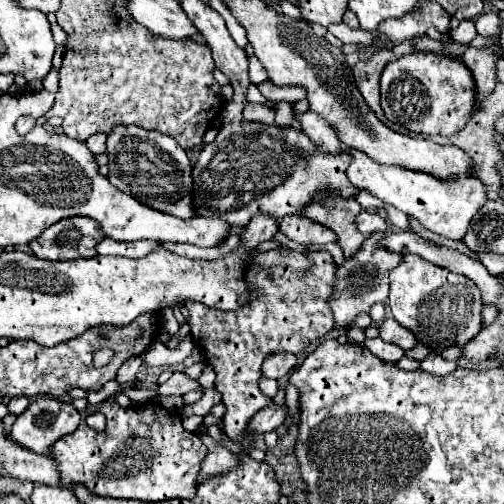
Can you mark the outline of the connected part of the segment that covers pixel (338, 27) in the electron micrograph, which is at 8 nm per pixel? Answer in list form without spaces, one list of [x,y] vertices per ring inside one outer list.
[[[344,22],[332,24],[328,28],[328,32],[334,34],[342,44],[360,44],[360,42],[362,44],[370,44],[376,38],[376,30],[372,30],[372,32],[366,32],[366,30],[350,30]]]

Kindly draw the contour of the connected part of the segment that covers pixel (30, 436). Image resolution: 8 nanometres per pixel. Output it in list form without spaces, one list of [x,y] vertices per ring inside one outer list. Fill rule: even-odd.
[[[36,398],[22,414],[16,416],[16,422],[12,424],[12,430],[10,430],[10,438],[16,444],[36,454],[50,454],[50,446],[64,434],[74,432],[78,424],[80,424],[80,412],[70,402],[62,402],[56,398]]]

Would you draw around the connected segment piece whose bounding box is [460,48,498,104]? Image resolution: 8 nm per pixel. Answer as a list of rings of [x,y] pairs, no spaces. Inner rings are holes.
[[[468,48],[460,60],[464,66],[474,74],[474,90],[476,90],[476,102],[480,104],[496,86],[496,74],[494,66],[498,62],[498,56],[488,48]]]

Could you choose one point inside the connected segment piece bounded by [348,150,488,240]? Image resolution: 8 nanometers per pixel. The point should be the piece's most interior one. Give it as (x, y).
(445, 207)

